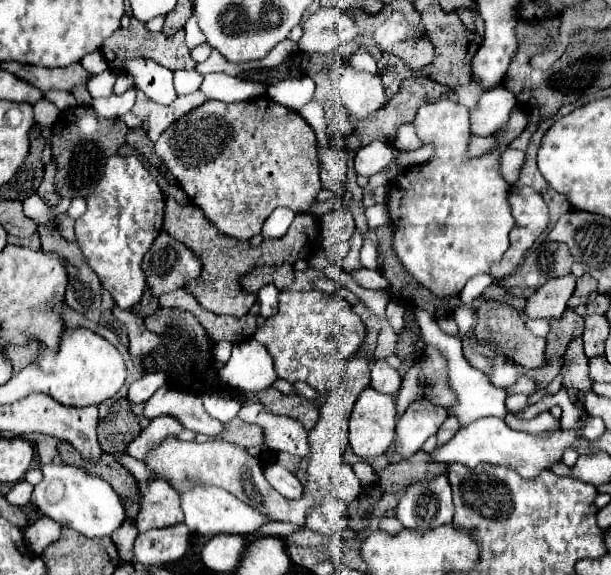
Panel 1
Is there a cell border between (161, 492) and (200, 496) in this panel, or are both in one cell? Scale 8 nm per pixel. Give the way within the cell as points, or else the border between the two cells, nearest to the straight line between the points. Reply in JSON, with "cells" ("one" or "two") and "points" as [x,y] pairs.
{"cells":"two","points":[[180,493],[182,510],[184,511],[185,516],[184,522]]}

